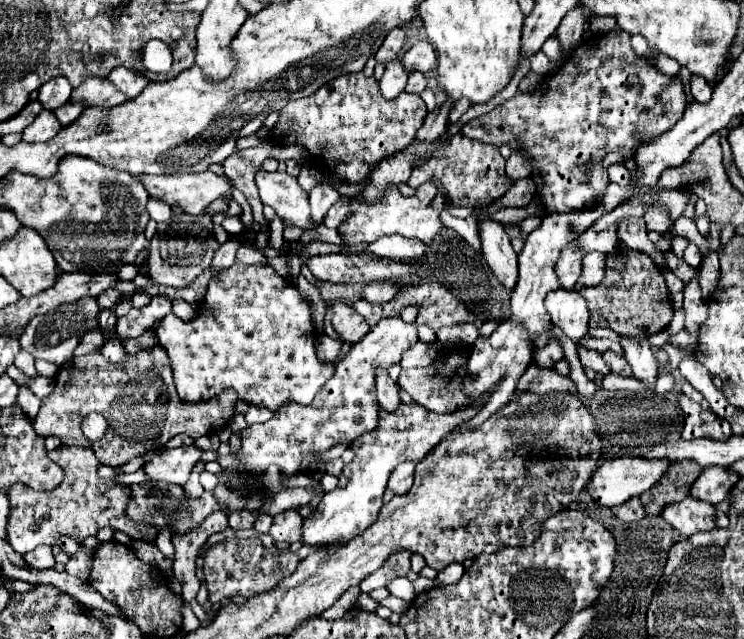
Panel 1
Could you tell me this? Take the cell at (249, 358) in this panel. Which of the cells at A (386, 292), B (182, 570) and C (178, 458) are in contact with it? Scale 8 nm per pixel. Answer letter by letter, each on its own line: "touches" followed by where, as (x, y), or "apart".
A: apart
B: apart
C: apart

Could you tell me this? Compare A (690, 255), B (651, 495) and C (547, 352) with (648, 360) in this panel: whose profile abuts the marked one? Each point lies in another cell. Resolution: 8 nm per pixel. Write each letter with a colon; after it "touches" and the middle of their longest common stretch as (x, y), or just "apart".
A: apart
B: apart
C: apart

